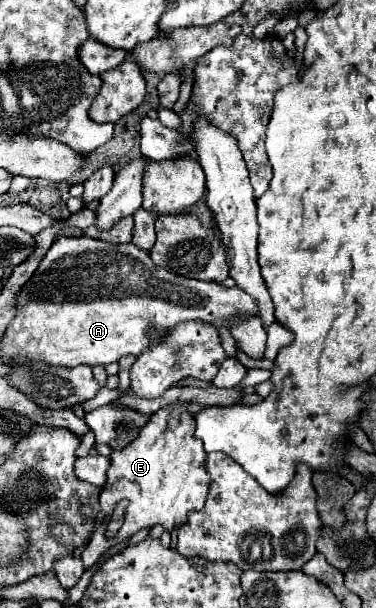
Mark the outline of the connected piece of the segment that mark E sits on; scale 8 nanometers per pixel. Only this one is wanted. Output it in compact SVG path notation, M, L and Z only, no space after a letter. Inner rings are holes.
M186 403L168 405L150 417L148 425L128 447L112 451L108 483L100 491L100 511L104 515L110 515L110 507L114 507L114 503L120 503L122 499L128 499L130 507L126 511L124 525L118 531L118 539L106 539L106 535L102 535L106 521L90 537L90 543L82 553L85 569L90 569L108 547L132 537L140 529L160 523L168 533L172 533L174 525L182 525L192 511L204 507L210 489L210 475L204 467L208 453L194 437L194 427L194 415L188 411Z

